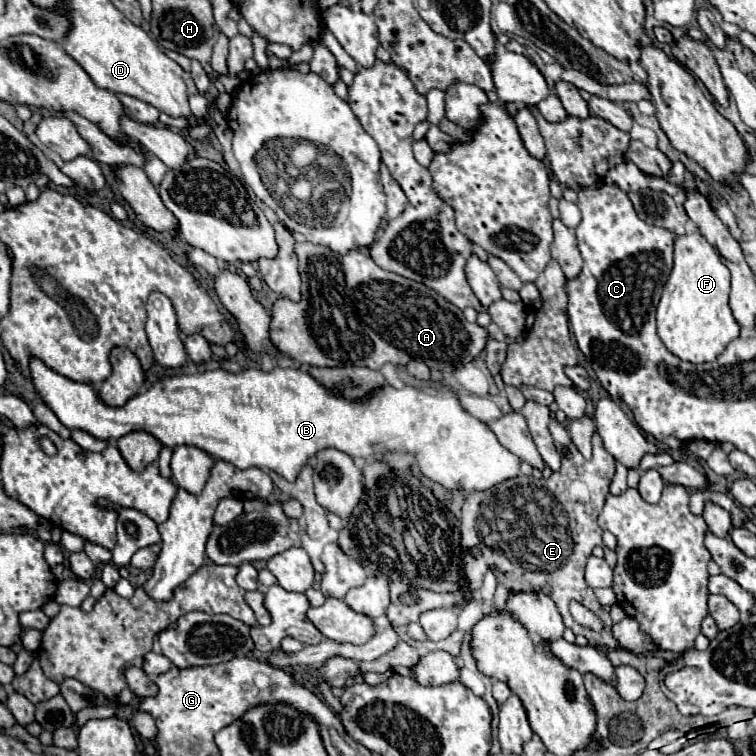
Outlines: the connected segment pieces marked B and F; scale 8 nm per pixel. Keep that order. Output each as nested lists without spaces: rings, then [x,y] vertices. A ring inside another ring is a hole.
[[[35,357],[29,359],[29,381],[33,383],[39,399],[67,429],[81,429],[103,441],[117,441],[133,431],[145,431],[165,447],[193,445],[209,453],[213,459],[229,461],[239,469],[271,469],[287,481],[295,481],[307,459],[325,447],[339,449],[351,457],[371,457],[375,453],[387,451],[411,451],[423,475],[447,489],[485,491],[505,479],[519,475],[521,459],[507,451],[483,421],[465,413],[447,387],[441,387],[437,395],[431,395],[413,387],[393,389],[385,385],[365,401],[347,401],[327,391],[303,369],[275,367],[271,373],[261,369],[245,369],[241,373],[215,369],[195,375],[165,377],[147,391],[131,397],[123,407],[111,407],[99,399],[97,391],[89,383],[75,383],[51,371],[41,359]]]
[[[701,233],[675,237],[675,265],[657,305],[657,333],[665,347],[689,363],[715,361],[727,343],[739,337],[739,325],[727,303],[729,293],[729,271],[707,239]]]

